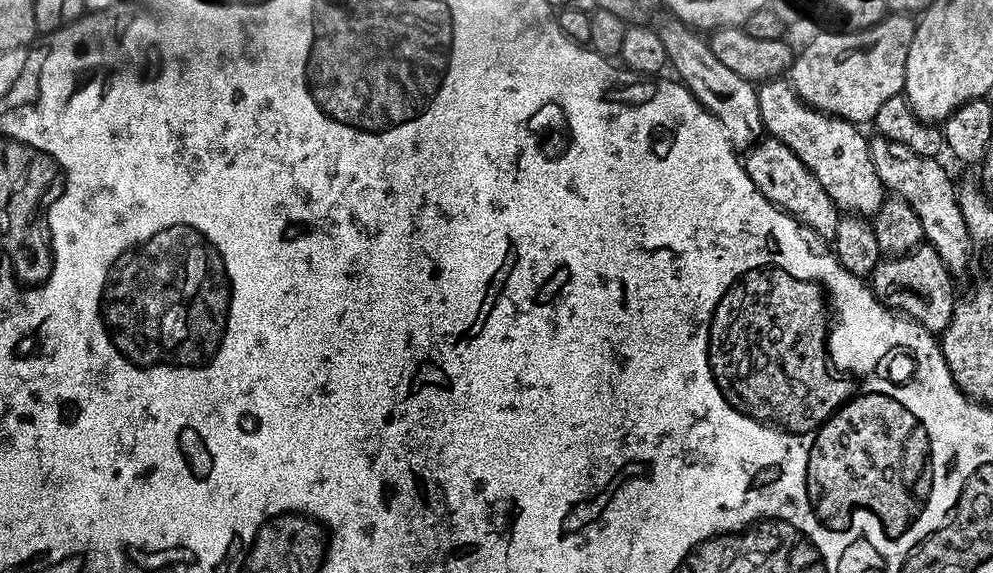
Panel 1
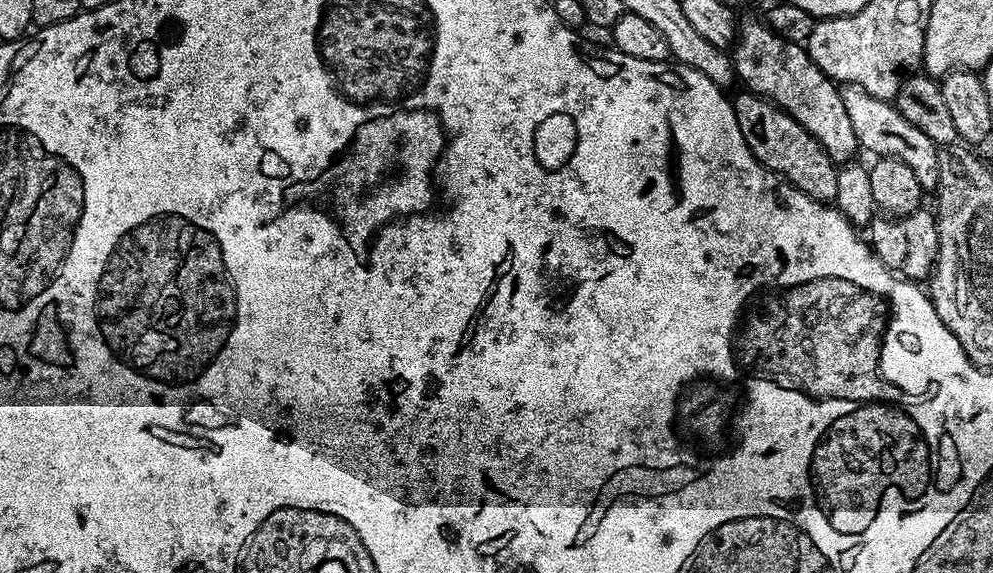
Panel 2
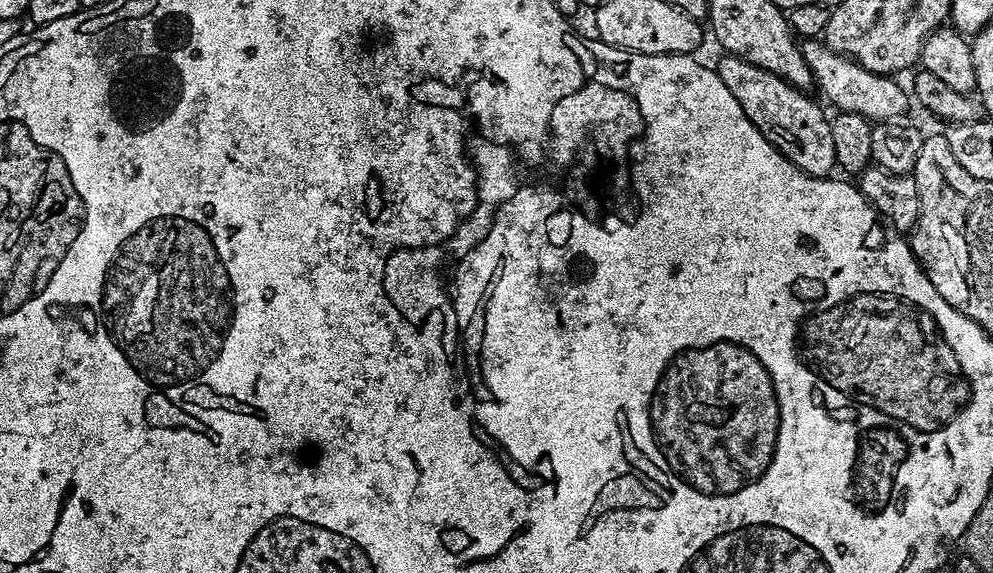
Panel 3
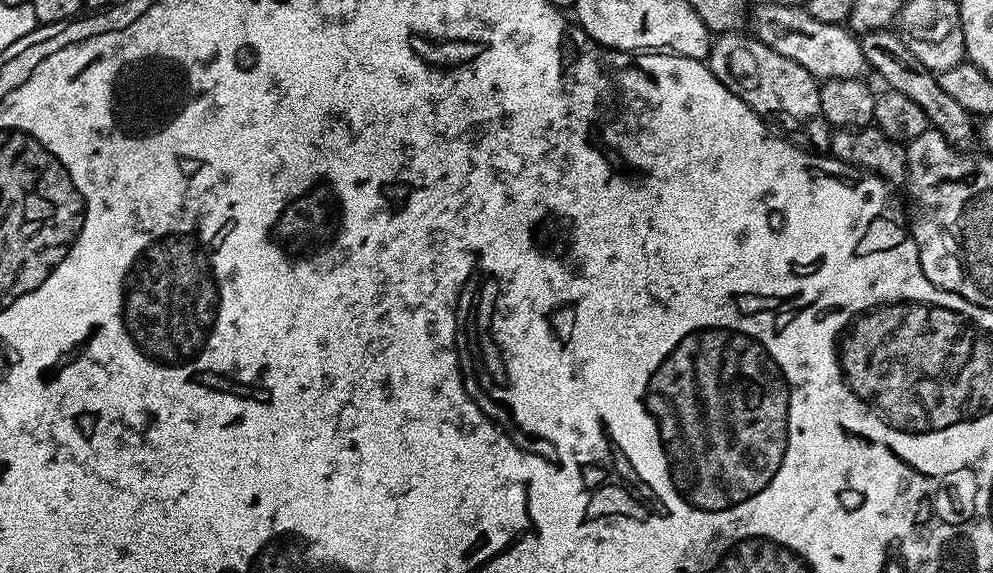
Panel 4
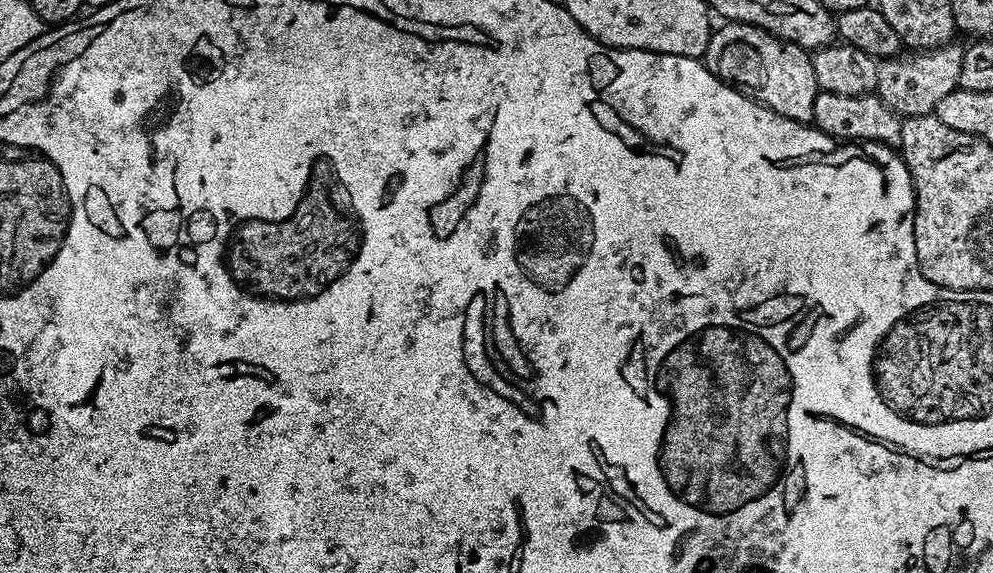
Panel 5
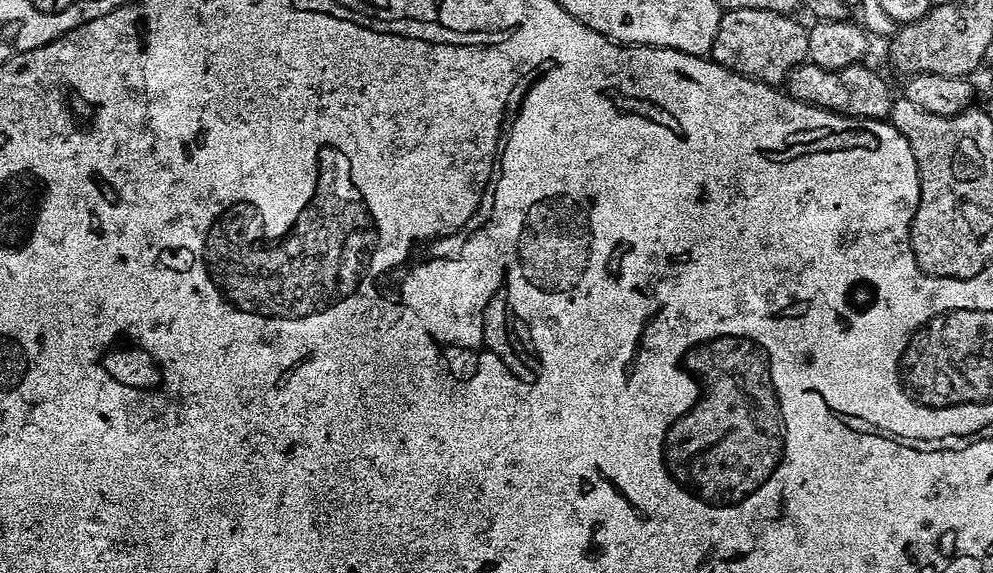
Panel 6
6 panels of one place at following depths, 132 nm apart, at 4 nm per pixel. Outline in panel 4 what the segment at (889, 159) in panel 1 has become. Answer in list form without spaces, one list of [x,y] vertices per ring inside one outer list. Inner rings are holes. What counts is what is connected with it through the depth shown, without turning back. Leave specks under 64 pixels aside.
[[[760,4],[756,8],[755,5],[750,12],[750,32],[766,46],[778,50],[778,54],[798,62],[798,66],[805,68],[820,82],[838,78],[854,80],[863,77],[868,68],[859,39],[844,24],[818,22],[804,6]]]

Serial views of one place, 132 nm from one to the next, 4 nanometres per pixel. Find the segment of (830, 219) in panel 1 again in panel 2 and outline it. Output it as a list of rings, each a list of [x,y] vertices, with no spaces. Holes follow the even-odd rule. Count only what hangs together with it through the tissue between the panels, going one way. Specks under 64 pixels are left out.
[[[747,90],[732,100],[732,109],[738,118],[742,138],[750,146],[750,154],[769,172],[776,173],[782,180],[789,180],[794,187],[802,190],[810,198],[825,202],[835,201],[838,194],[838,166],[822,150],[818,138],[810,134],[790,114],[786,114],[777,104],[771,104],[763,96],[756,96]]]

